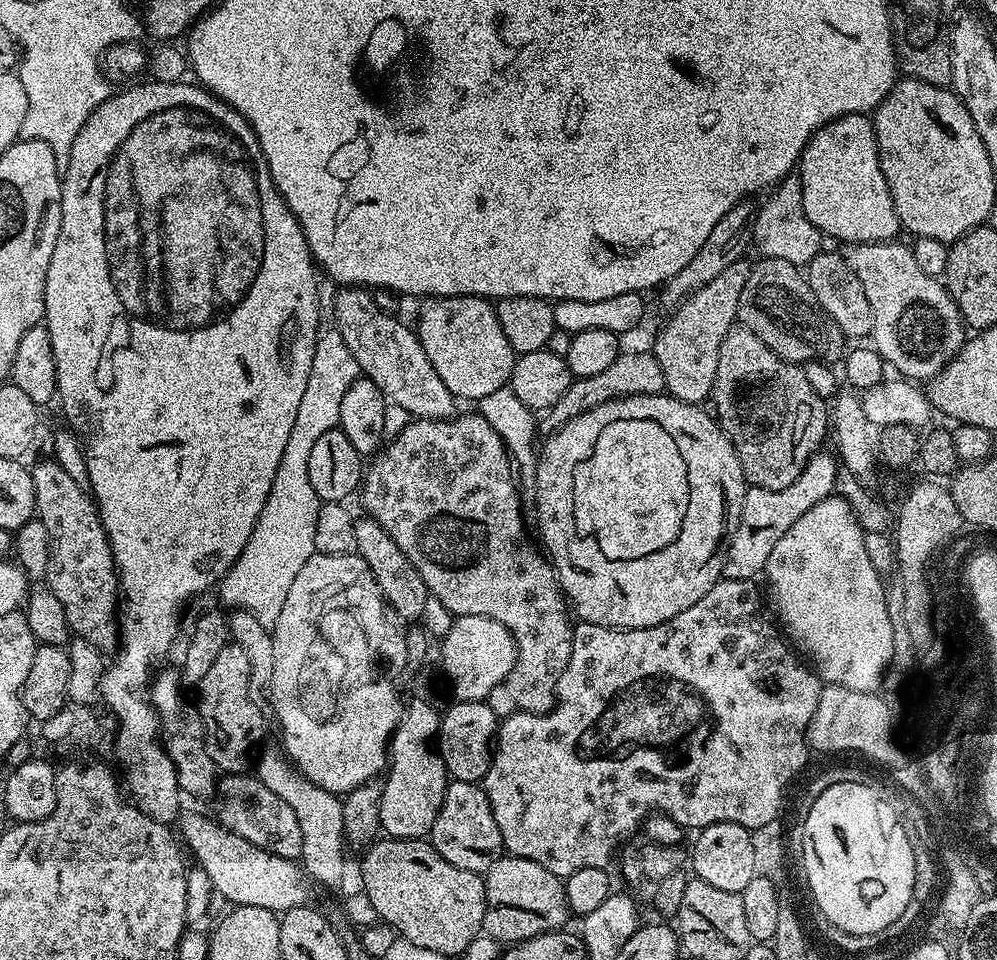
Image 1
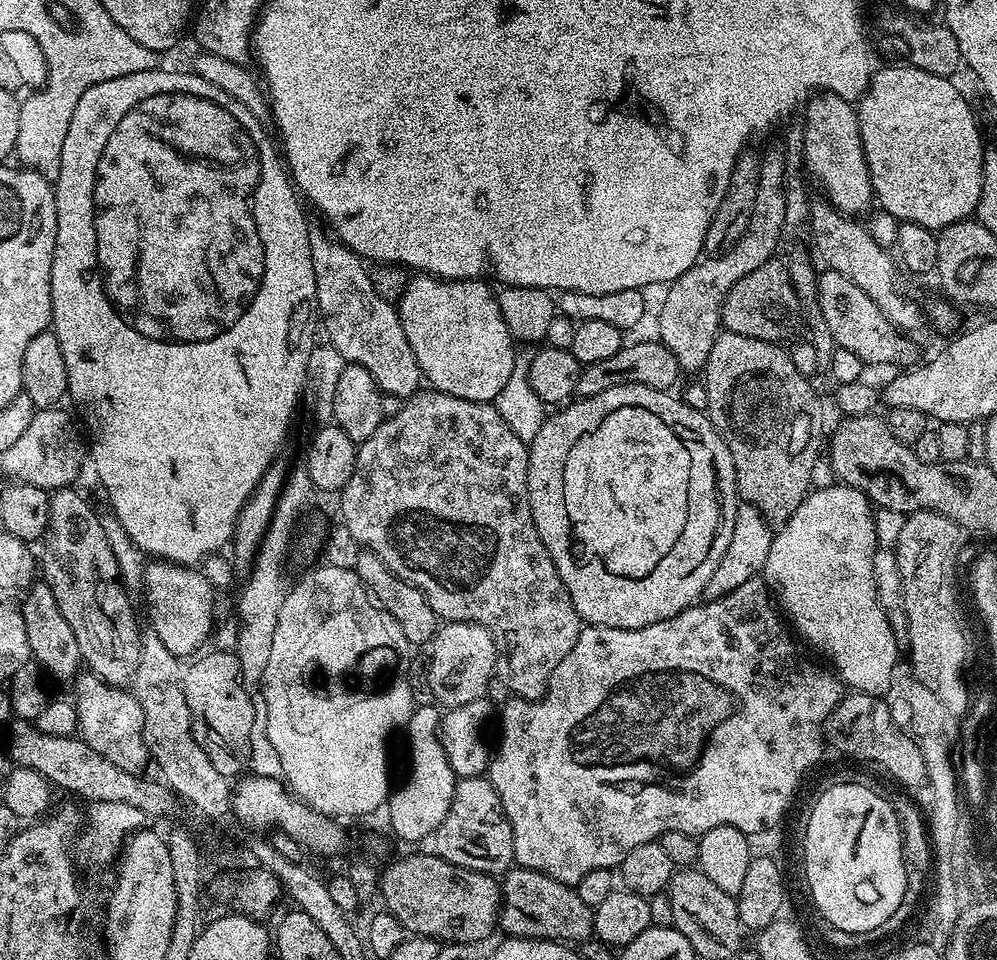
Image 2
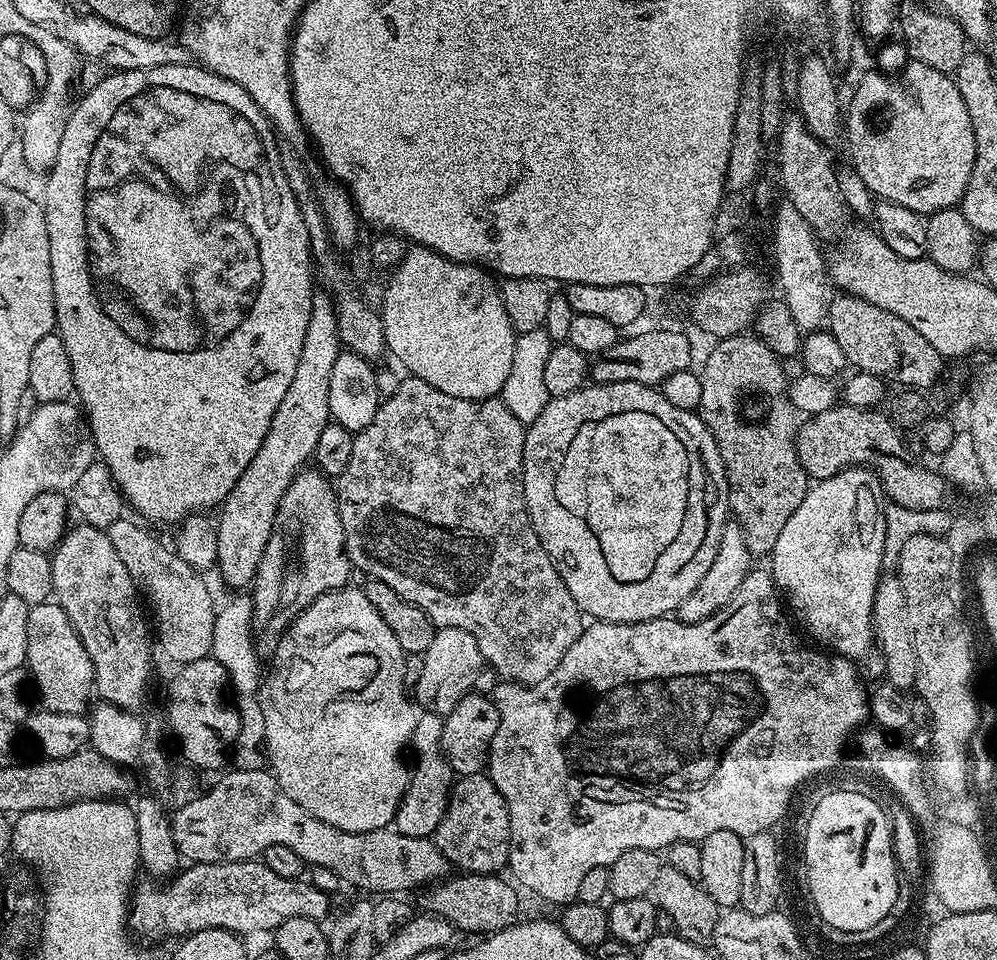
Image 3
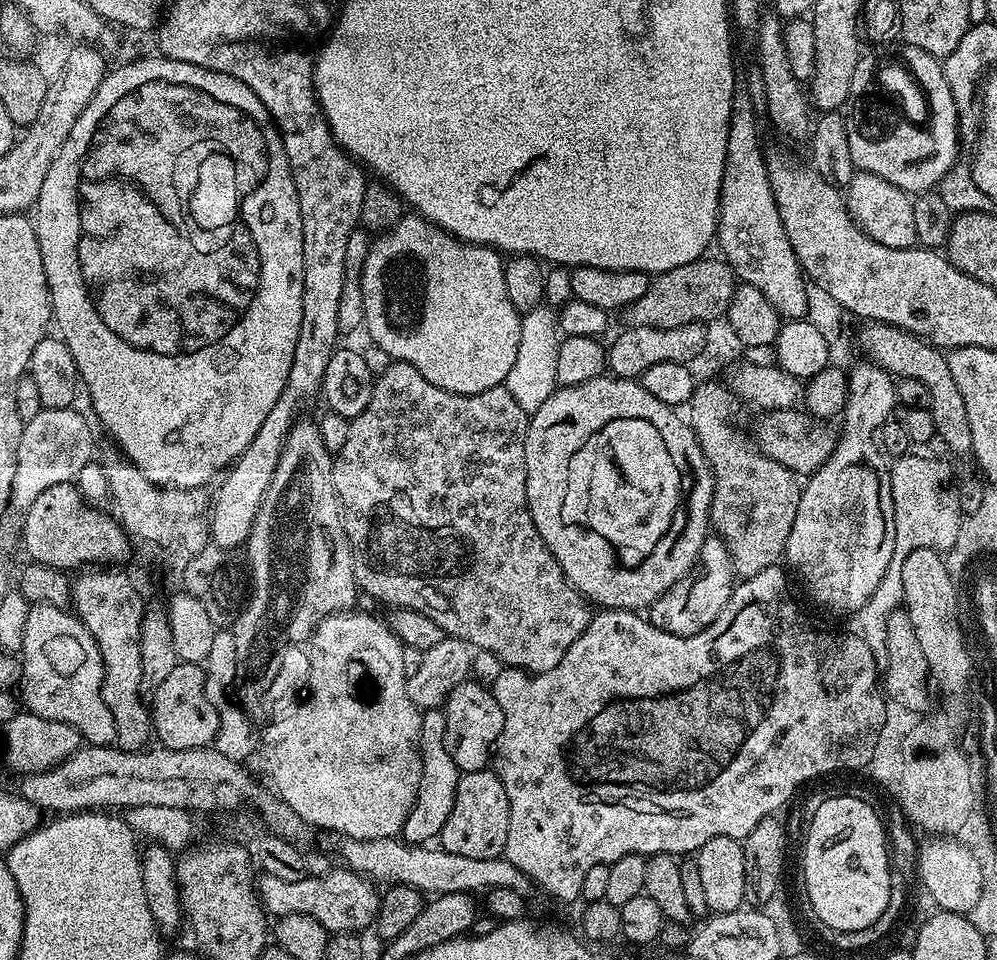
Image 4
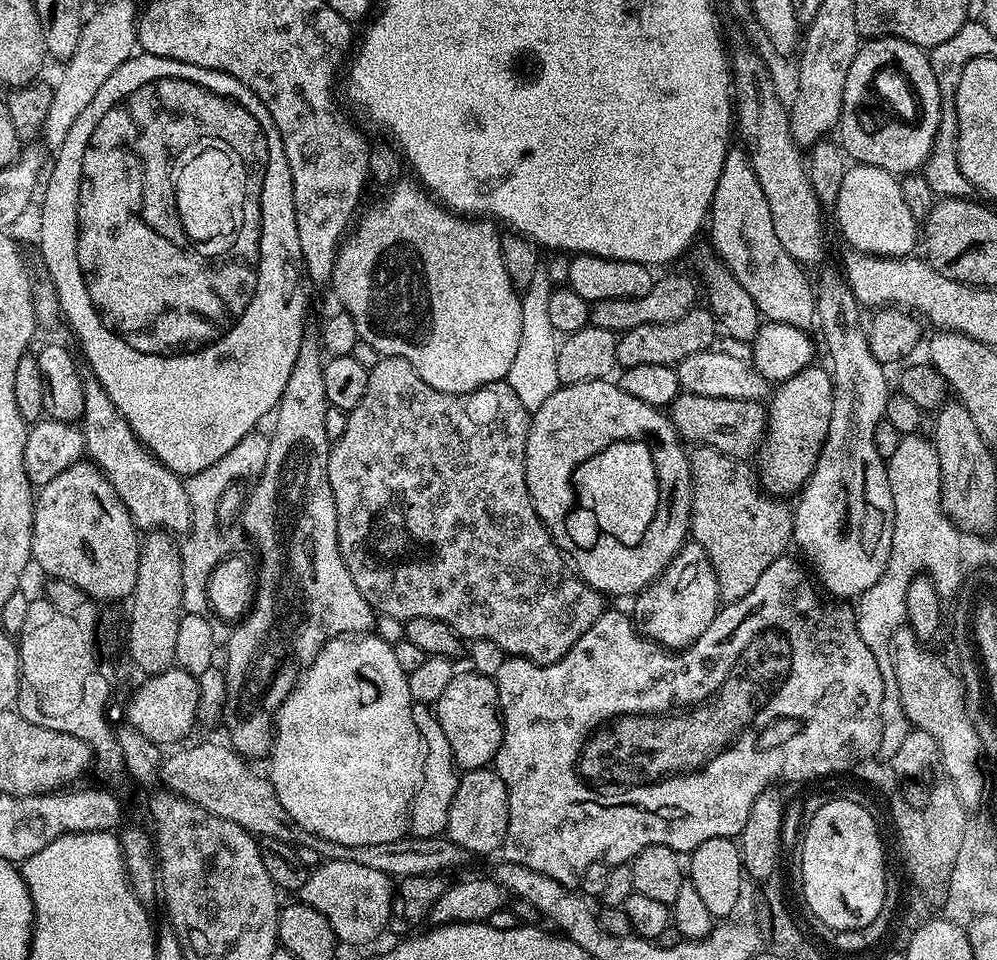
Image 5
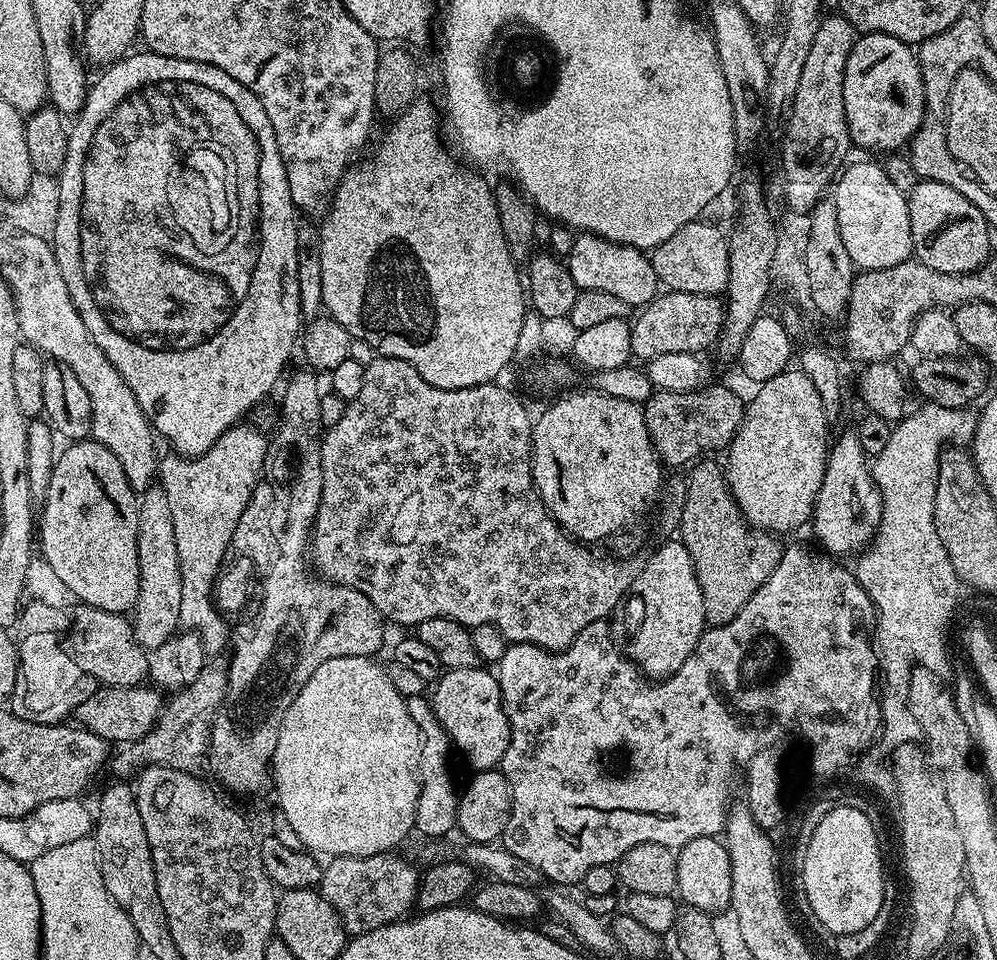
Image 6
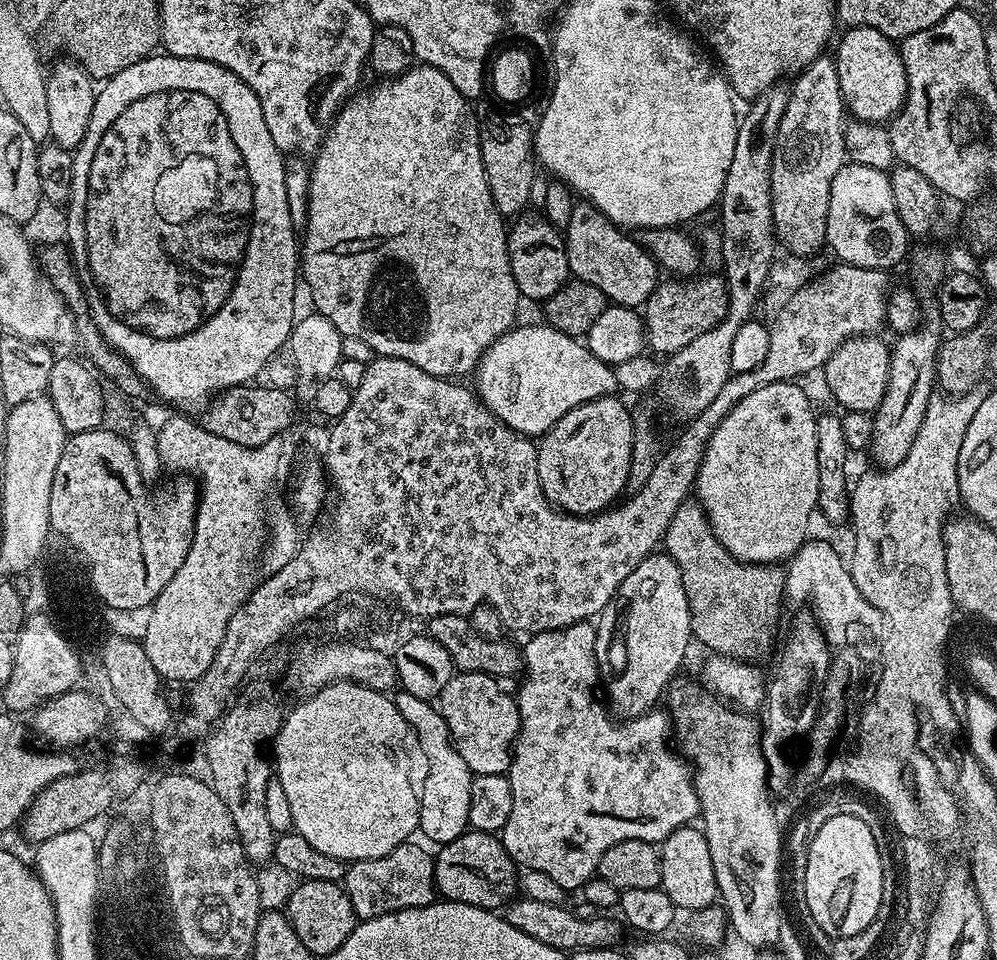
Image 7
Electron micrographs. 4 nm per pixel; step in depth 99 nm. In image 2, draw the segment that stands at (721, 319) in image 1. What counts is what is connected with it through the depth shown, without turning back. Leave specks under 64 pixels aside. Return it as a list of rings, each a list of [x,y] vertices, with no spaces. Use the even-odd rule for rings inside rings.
[[[776,147],[762,152],[760,157],[758,191],[750,212],[749,226],[743,232],[742,238],[721,255],[706,256],[696,261],[690,270],[686,270],[685,274],[670,284],[660,317],[659,340],[678,358],[683,371],[698,372],[703,369],[713,342],[722,328],[721,306],[733,286],[777,255],[782,228],[787,225],[784,151]]]

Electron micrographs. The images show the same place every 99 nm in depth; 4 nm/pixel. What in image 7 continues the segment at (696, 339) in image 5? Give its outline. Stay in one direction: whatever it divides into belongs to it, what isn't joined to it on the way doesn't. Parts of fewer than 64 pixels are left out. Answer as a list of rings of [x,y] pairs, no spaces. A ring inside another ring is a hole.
[[[704,275],[681,280],[672,278],[669,284],[657,283],[650,298],[643,304],[646,344],[653,353],[671,354],[682,350],[682,346],[690,346],[690,342],[694,342],[698,334],[706,334],[706,330],[714,330],[714,326],[718,326],[728,317],[727,284],[719,275]]]

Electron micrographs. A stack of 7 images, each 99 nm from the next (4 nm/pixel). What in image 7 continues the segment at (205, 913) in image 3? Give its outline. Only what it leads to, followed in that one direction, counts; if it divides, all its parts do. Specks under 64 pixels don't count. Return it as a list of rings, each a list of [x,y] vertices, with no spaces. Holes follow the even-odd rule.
[[[405,842],[382,858],[351,861],[347,865],[342,887],[360,920],[378,918],[382,914],[407,908],[421,908],[433,903],[438,896],[432,862],[433,857],[430,852],[428,856],[426,849],[419,848],[416,842]]]

